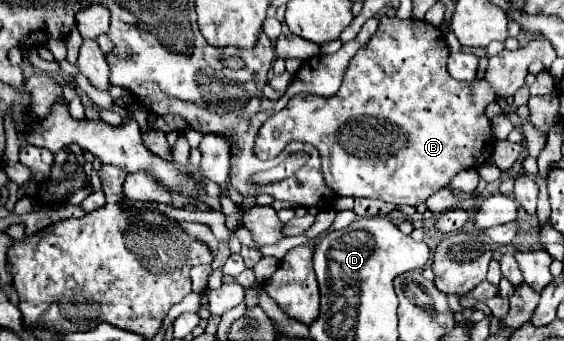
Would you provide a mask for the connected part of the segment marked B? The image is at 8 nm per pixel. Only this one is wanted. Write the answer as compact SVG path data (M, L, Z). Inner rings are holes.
M379 18L375 36L351 60L339 92L331 98L315 94L297 94L287 108L271 114L259 128L255 154L261 160L275 158L287 142L313 144L321 154L325 184L339 196L377 198L389 204L417 206L463 168L481 166L493 152L495 138L485 116L485 106L495 100L491 86L483 80L459 82L447 72L449 48L441 30L423 20Z

